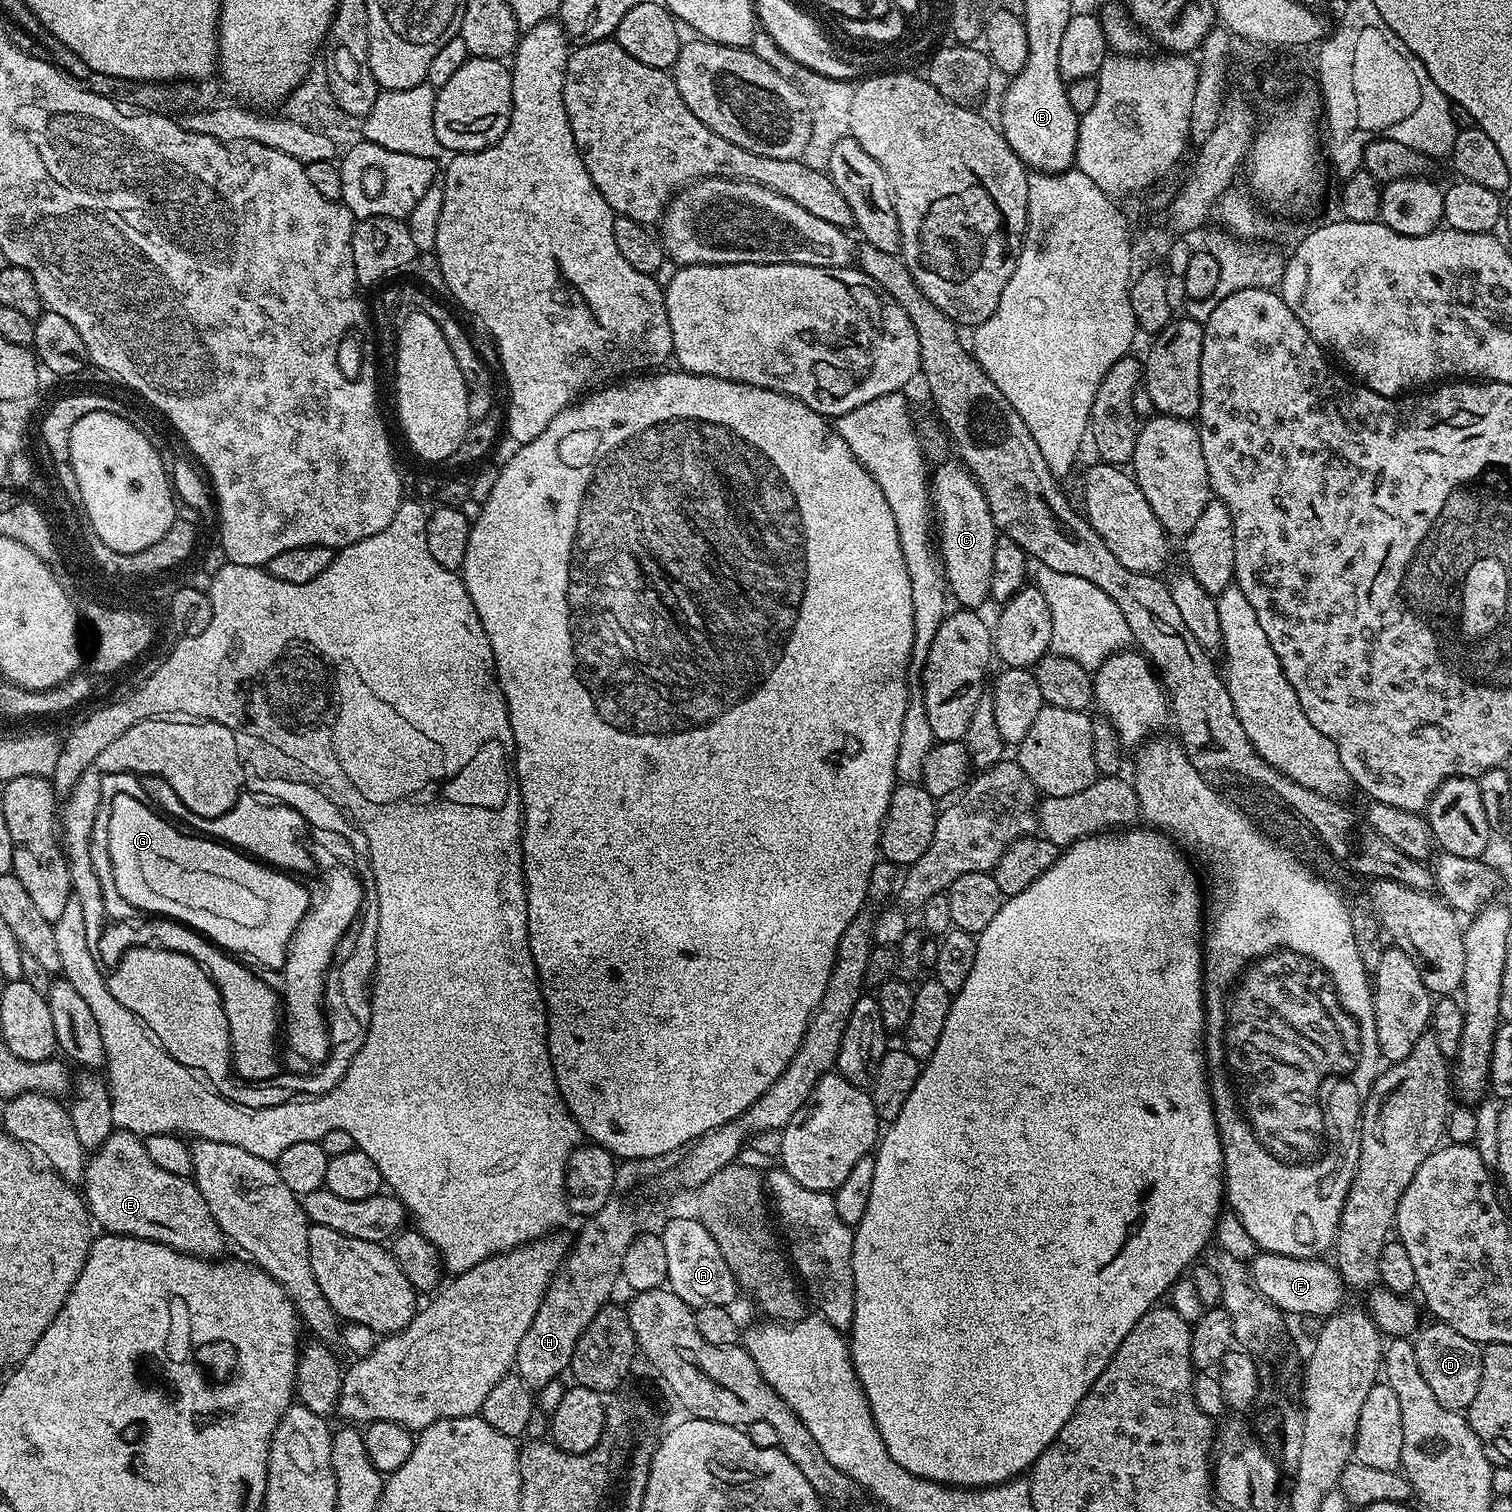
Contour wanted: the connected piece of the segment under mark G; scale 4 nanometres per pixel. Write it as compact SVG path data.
M104 796L104 798L102 798L102 808L104 808L104 806L112 806L112 808L114 808L114 818L108 816L108 864L110 864L110 876L112 876L112 884L114 884L114 890L118 892L118 896L120 896L132 910L136 910L136 914L138 914L138 918L140 918L140 922L132 926L134 930L136 930L138 926L144 926L144 924L166 922L166 924L175 924L176 927L179 928L185 926L186 930L193 931L206 945L217 948L220 951L220 955L227 955L229 959L234 962L252 966L255 965L255 960L261 960L264 964L270 963L271 960L274 962L283 961L284 955L280 953L280 948L284 948L284 940L288 940L288 932L292 932L292 924L296 924L296 920L300 920L300 912L304 912L304 892L300 892L300 888L296 888L296 884L292 884L292 880L284 880L284 876L272 876L272 872L264 872L264 868L252 868L252 864L248 864L248 860L240 860L240 856L232 856L232 852L228 852L225 848L216 848L216 844L208 844L208 840L200 840L200 836L196 836L196 832L192 832L192 824L182 822L180 826L174 826L174 824L170 824L168 816L158 814L158 812L154 812L154 810L144 810L144 808L148 808L148 806L144 806L142 802L134 802L134 800L130 800L130 798L126 798L126 796Z

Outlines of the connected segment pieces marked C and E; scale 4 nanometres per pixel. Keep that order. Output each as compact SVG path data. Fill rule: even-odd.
M959 459L944 460L933 472L931 469L930 504L935 519L936 516L940 519L938 560L947 591L951 599L953 596L960 603L957 605L961 609L979 609L979 604L990 600L990 578L994 570L994 546L998 533L978 482Z
M113 1130L110 1138L106 1138L106 1142L102 1142L100 1148L97 1148L87 1157L84 1165L84 1179L82 1181L82 1195L84 1203L88 1205L89 1213L97 1225L100 1224L105 1233L115 1234L117 1236L137 1236L143 1240L150 1242L158 1242L170 1246L179 1252L185 1252L188 1256L199 1256L201 1258L220 1258L225 1255L224 1244L226 1245L226 1237L220 1231L218 1222L214 1222L214 1214L210 1214L210 1206L206 1206L206 1198L202 1198L202 1194L198 1190L195 1179L179 1176L178 1174L169 1174L166 1170L160 1169L151 1159L150 1154L146 1154L146 1146L141 1137L134 1135L132 1132L123 1130Z

